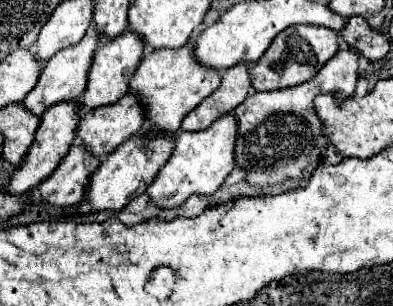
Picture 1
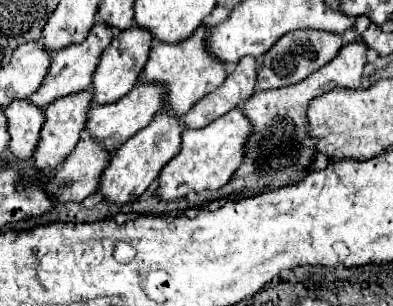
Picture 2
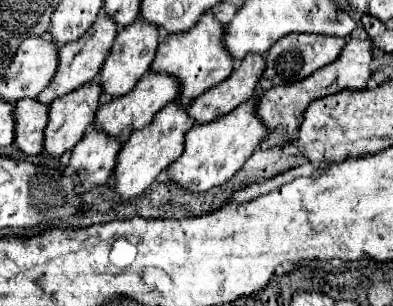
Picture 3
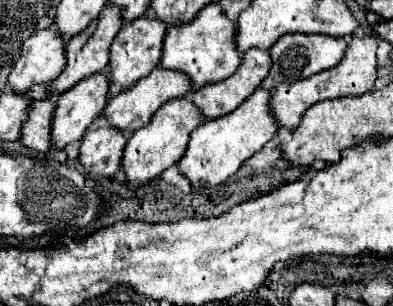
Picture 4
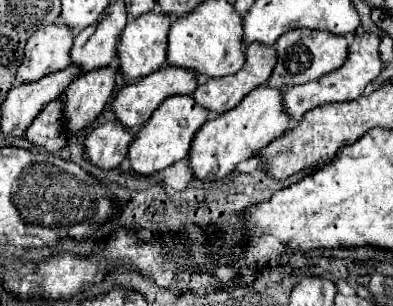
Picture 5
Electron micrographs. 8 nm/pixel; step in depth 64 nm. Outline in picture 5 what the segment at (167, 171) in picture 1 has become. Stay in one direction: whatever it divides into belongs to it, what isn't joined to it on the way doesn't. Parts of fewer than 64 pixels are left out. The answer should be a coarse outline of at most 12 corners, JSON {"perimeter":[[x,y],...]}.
{"perimeter":[[258,86],[208,120],[190,148],[220,180],[288,130],[282,90]]}

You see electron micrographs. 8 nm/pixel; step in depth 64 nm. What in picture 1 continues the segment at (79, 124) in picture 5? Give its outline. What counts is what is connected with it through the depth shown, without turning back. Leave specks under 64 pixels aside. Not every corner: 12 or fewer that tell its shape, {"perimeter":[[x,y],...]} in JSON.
{"perimeter":[[78,100],[42,116],[8,194],[46,180],[68,154],[80,122]]}

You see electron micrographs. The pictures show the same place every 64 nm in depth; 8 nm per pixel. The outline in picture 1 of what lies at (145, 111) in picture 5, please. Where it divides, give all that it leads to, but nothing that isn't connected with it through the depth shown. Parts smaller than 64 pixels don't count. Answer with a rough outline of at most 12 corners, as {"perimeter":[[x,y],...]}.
{"perimeter":[[128,92],[86,112],[82,144],[106,158],[144,126],[144,108]]}

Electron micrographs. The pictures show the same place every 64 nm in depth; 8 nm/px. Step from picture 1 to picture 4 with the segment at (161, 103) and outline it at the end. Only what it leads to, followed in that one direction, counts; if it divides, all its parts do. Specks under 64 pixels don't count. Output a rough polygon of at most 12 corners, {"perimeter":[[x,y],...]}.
{"perimeter":[[208,4],[168,28],[162,66],[198,90],[242,62],[236,22]]}

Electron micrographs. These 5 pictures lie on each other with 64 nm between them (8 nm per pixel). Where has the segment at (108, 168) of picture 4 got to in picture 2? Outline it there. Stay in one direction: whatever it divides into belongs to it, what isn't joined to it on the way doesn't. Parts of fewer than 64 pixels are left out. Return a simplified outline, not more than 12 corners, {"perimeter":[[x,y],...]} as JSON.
{"perimeter":[[82,138],[48,184],[60,202],[98,190],[110,152]]}

